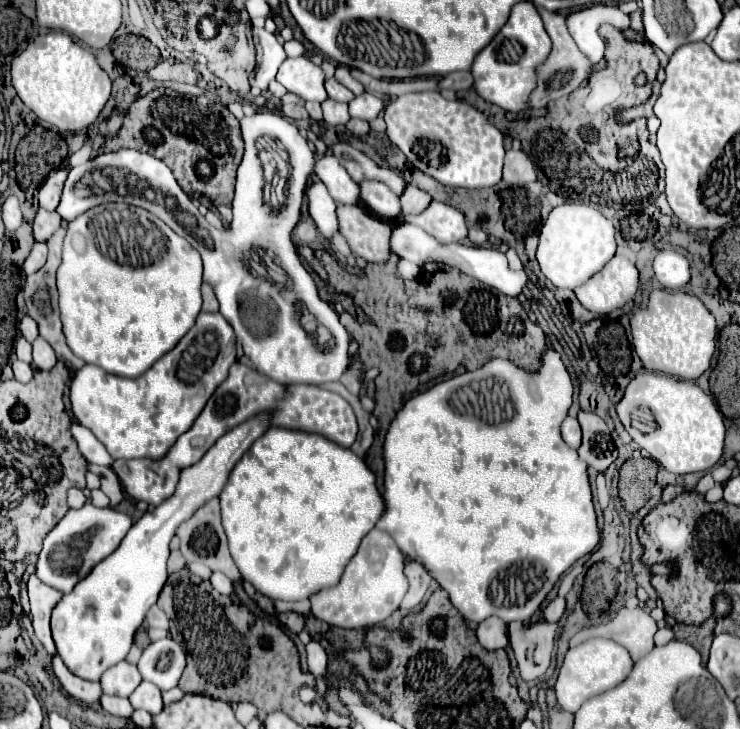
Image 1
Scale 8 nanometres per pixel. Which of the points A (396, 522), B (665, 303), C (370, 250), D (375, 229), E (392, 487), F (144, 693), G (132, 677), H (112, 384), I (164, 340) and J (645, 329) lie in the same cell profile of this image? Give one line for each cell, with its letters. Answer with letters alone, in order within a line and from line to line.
A E
B J
C D
F
G
H
I

